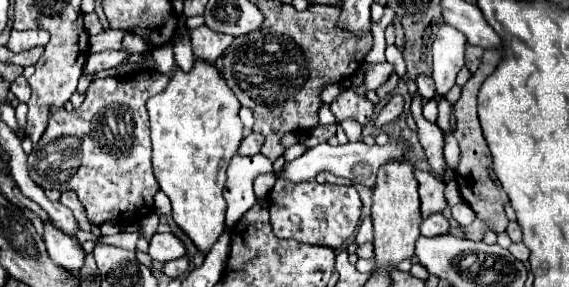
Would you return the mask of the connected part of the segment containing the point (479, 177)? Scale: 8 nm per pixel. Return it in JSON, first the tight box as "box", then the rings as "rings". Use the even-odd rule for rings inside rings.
{"box":[455,48,509,242],"rings":[[[489,48],[485,50],[483,54],[483,60],[479,64],[479,70],[465,82],[465,86],[461,88],[461,98],[455,102],[455,118],[457,118],[457,126],[455,126],[455,138],[459,142],[459,148],[461,148],[461,162],[459,162],[459,168],[455,172],[455,180],[459,184],[459,192],[463,196],[463,200],[473,208],[473,212],[477,214],[475,222],[465,230],[467,238],[469,240],[475,240],[479,242],[483,238],[483,234],[487,230],[493,230],[493,232],[501,232],[507,228],[507,216],[505,216],[505,210],[503,210],[503,204],[509,200],[505,190],[501,188],[499,180],[495,178],[493,174],[493,166],[491,166],[491,152],[487,148],[487,142],[481,134],[481,126],[479,126],[479,118],[477,118],[477,92],[483,84],[483,80],[495,70],[497,62],[501,58],[501,52],[495,50],[495,48]]]}

